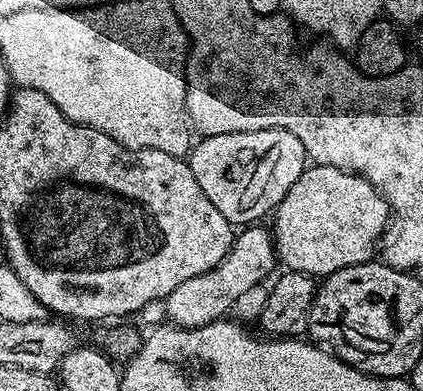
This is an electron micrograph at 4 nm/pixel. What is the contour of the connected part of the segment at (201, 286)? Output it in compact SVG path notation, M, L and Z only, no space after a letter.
M251 224L240 229L231 250L225 260L217 264L217 268L209 268L209 272L193 276L193 280L185 280L185 284L177 284L177 288L169 292L165 299L166 321L170 325L181 326L184 330L192 330L226 319L232 313L237 296L254 285L264 285L272 277L271 269L274 266L277 266L277 259L272 231L268 227L266 230L263 224Z

